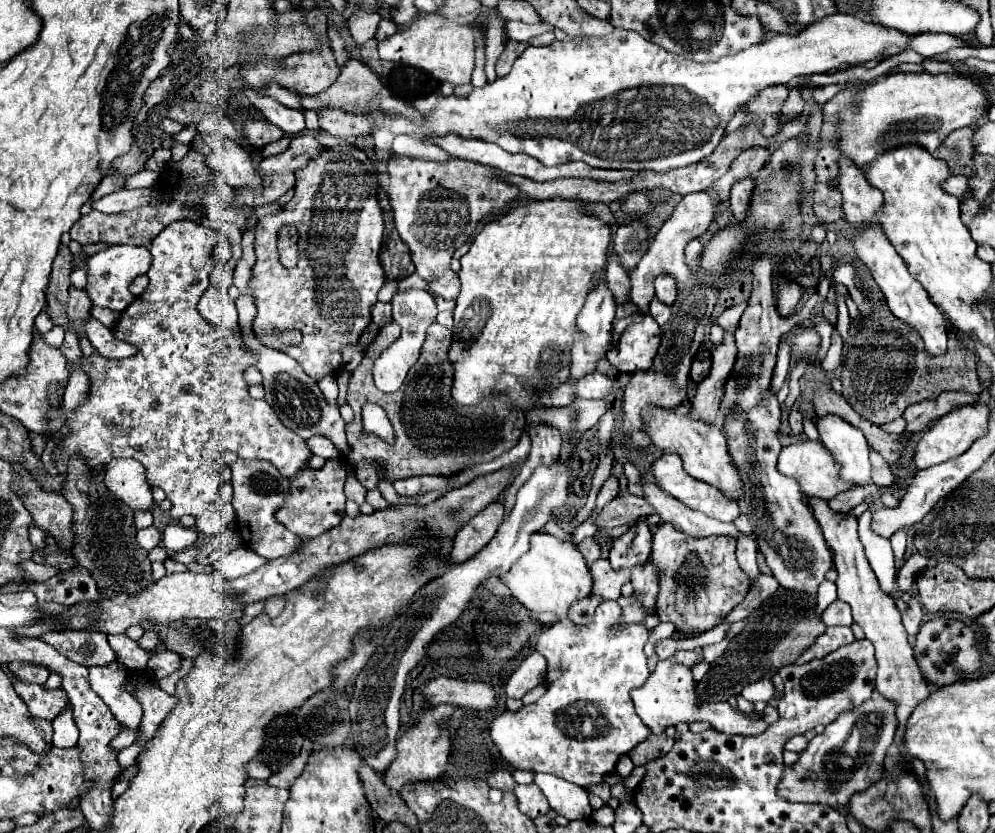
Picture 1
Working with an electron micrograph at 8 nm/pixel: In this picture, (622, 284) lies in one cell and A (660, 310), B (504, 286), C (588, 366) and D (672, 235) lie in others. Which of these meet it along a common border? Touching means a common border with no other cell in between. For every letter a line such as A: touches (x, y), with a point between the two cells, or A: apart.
A: apart
B: touches (605, 266)
C: touches (609, 291)
D: touches (630, 286)

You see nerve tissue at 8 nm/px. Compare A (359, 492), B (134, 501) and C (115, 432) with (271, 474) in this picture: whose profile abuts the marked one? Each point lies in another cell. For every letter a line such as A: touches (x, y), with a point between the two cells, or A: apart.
A: apart
B: apart
C: touches (267, 461)

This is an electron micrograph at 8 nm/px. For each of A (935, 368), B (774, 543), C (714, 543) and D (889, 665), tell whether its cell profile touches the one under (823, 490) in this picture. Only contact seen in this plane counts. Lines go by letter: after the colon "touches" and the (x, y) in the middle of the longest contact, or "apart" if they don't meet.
A: apart
B: touches (788, 476)
C: apart
D: touches (818, 497)

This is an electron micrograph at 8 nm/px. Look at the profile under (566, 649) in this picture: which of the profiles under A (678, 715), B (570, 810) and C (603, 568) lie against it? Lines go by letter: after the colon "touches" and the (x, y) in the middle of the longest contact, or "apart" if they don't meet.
A: touches (634, 705)
B: touches (562, 778)
C: touches (610, 599)

